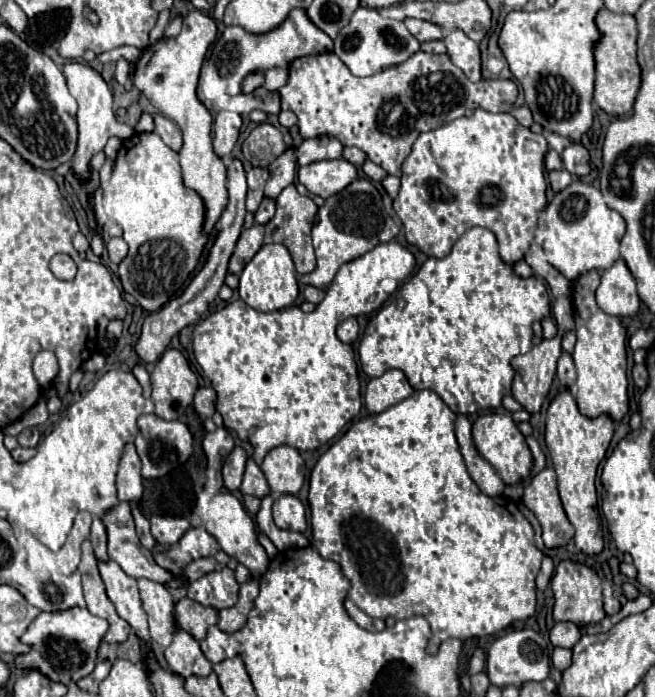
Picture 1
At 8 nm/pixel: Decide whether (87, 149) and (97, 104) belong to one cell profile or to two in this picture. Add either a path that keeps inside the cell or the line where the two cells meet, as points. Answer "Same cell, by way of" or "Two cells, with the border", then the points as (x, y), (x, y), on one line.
Same cell, by way of (89, 121)

